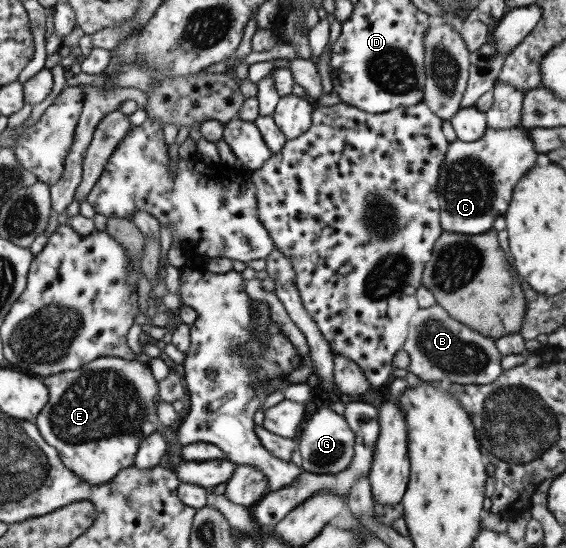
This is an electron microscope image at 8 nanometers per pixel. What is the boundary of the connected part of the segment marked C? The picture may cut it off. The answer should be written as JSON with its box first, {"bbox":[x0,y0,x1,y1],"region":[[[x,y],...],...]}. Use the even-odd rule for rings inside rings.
{"bbox":[436,123,541,235],"region":[[[520,123],[509,129],[487,127],[476,141],[452,141],[444,151],[436,181],[439,224],[442,231],[480,235],[492,228],[492,221],[504,215],[512,188],[541,156],[532,149],[528,129]]]}

